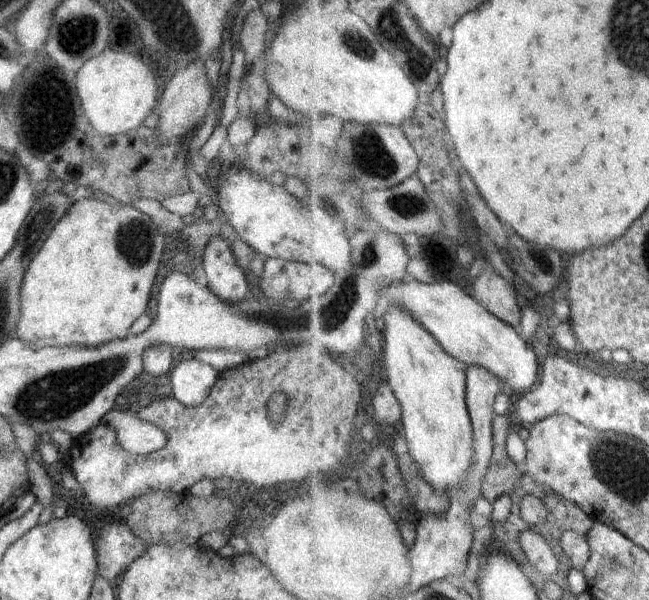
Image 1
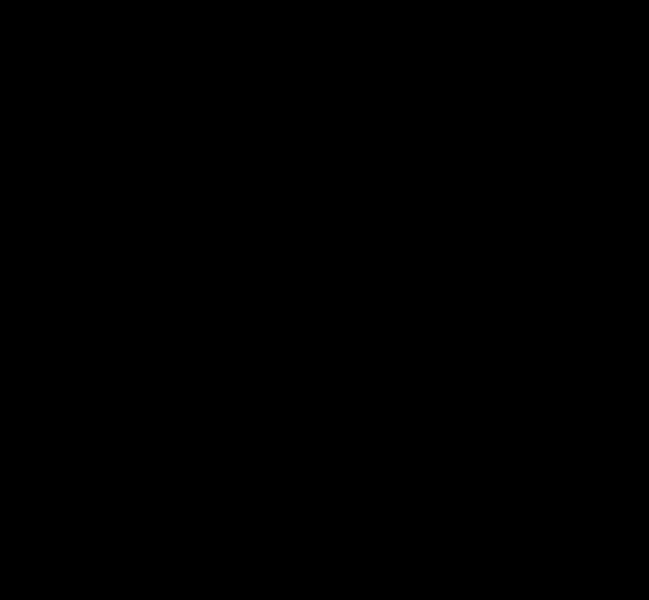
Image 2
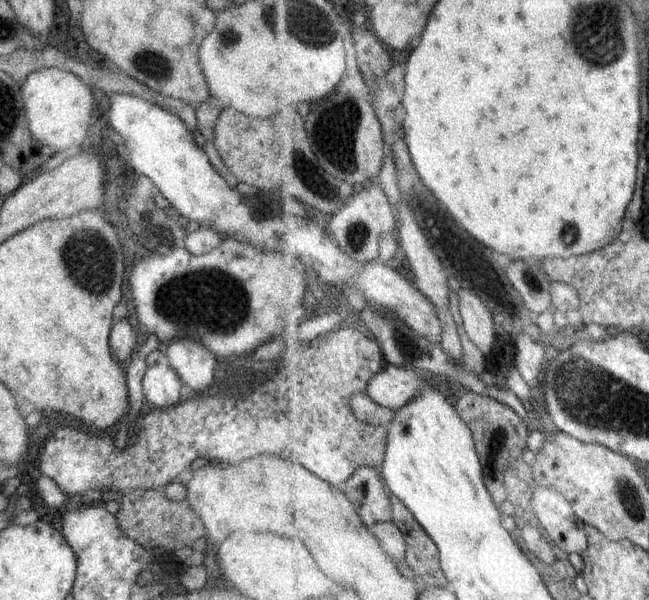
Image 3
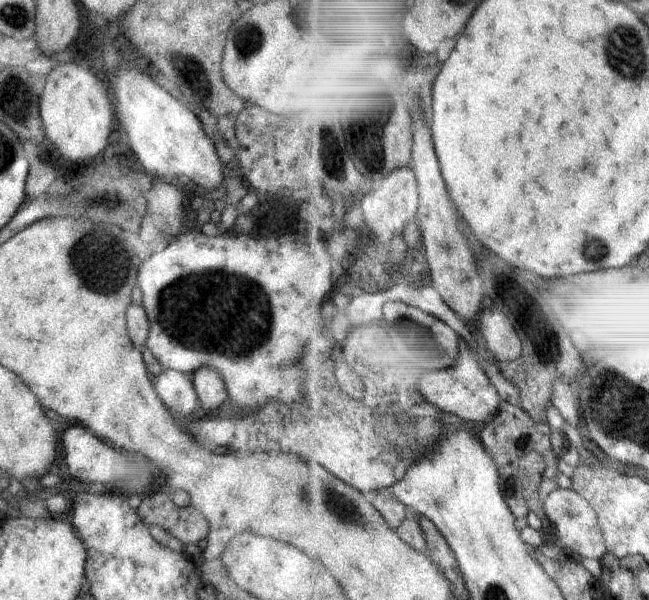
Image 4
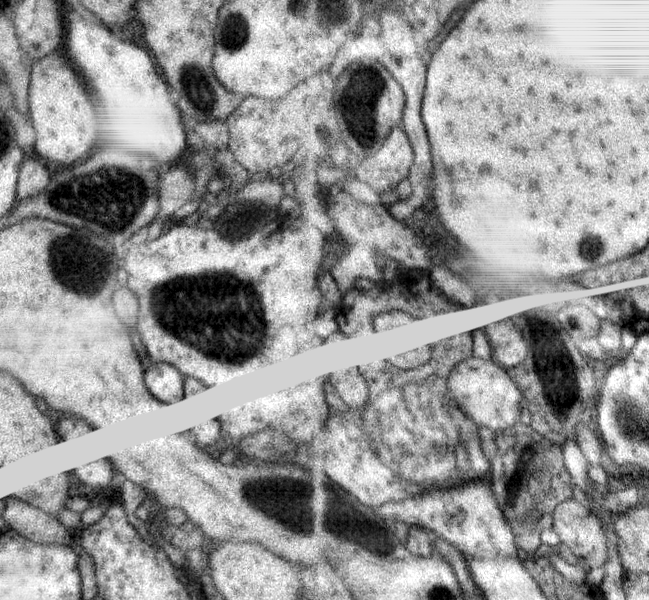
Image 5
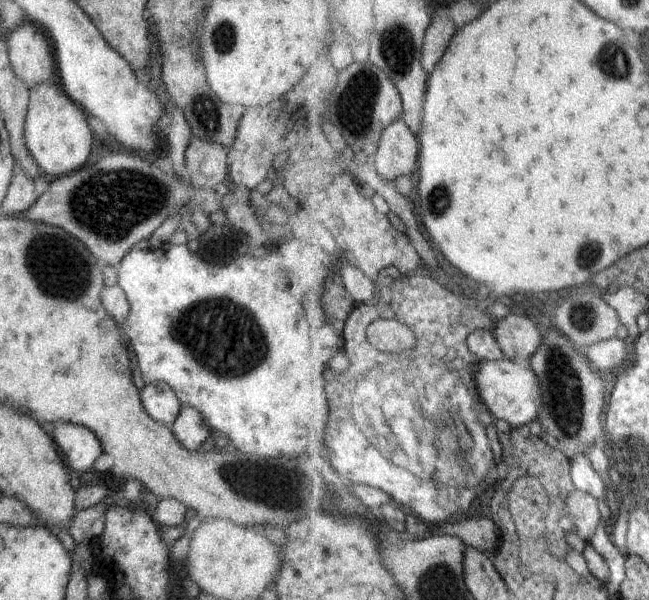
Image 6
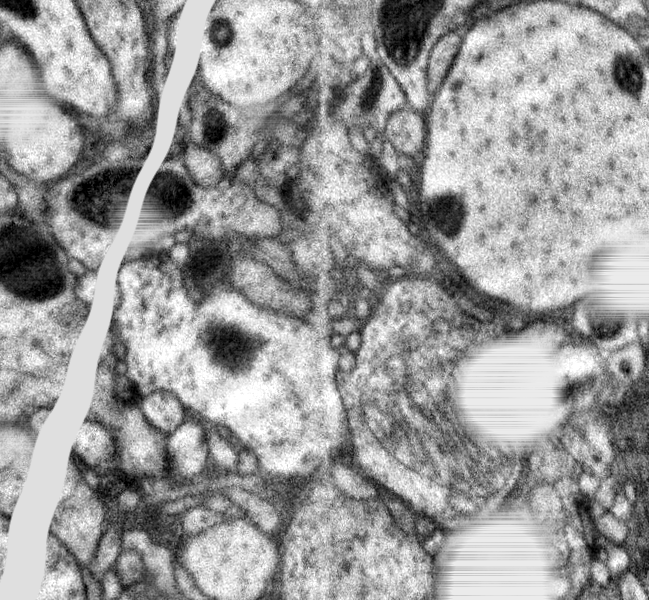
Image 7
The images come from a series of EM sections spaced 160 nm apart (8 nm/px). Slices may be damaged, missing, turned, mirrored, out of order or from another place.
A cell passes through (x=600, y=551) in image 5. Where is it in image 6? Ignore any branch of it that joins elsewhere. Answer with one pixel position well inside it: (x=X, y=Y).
(x=584, y=508)

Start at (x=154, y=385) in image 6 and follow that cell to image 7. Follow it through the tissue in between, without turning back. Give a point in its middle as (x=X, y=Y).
(x=161, y=409)

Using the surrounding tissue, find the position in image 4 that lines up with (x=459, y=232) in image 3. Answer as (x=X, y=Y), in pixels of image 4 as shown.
(x=486, y=239)

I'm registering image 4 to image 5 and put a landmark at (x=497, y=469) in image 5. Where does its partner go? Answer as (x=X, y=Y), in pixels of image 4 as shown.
(x=494, y=458)

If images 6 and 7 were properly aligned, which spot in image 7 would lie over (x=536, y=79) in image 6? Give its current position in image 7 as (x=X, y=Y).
(x=550, y=83)

